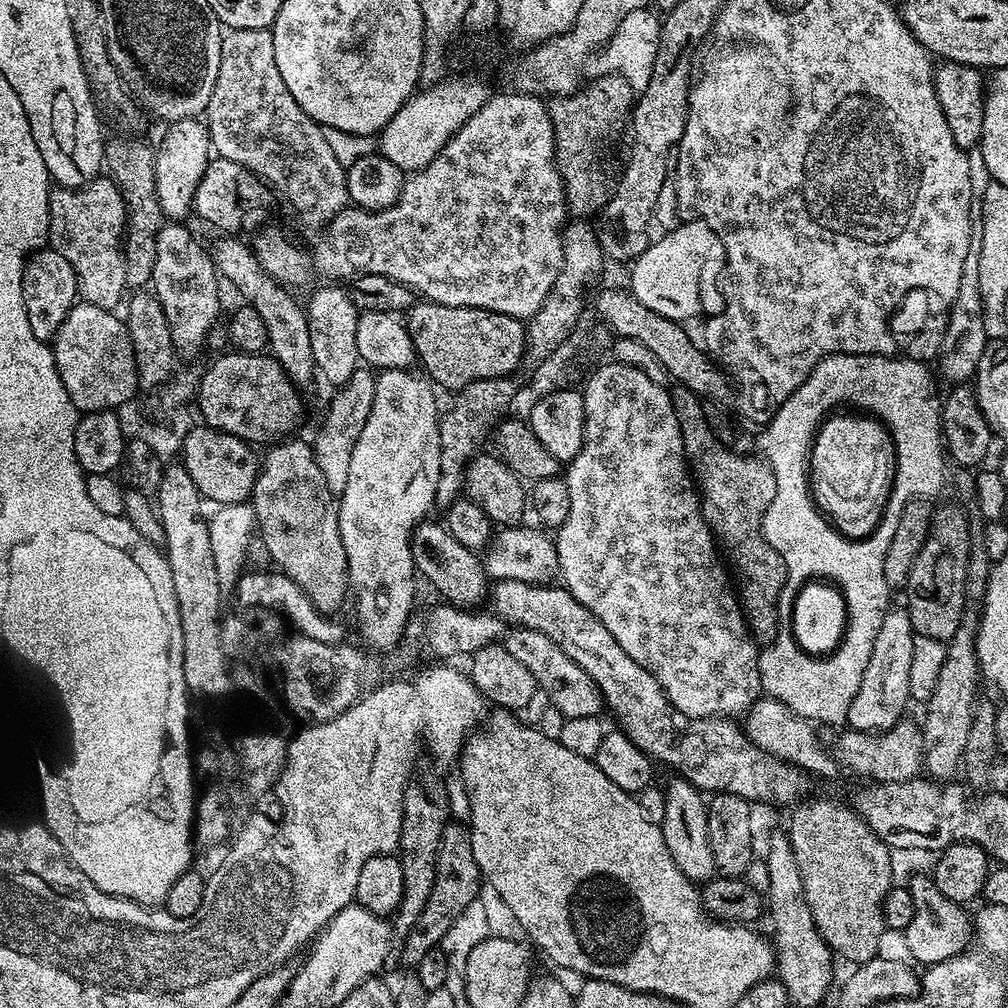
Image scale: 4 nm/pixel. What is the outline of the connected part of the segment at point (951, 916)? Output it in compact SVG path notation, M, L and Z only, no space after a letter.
M916 874L907 881L907 888L914 900L915 914L903 933L909 952L924 966L931 966L946 958L956 956L969 947L974 936L974 924L968 910L961 904L951 902L934 884L931 875Z

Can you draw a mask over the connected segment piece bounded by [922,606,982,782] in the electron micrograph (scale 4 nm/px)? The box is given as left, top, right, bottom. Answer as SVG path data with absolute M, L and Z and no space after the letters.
M972 606L965 607L964 617L958 630L947 641L946 662L942 662L942 671L938 674L938 686L934 686L934 694L926 702L928 708L924 712L924 768L927 775L936 782L948 782L957 775L964 758L966 738L972 725L972 709L976 707L982 677L980 663L976 657L976 629L978 612Z

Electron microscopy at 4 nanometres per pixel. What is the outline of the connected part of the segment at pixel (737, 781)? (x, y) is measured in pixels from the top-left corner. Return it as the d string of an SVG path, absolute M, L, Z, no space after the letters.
M498 580L491 585L490 602L491 600L491 611L500 616L508 626L538 630L555 642L567 656L574 658L574 662L578 662L578 666L582 666L582 670L586 670L586 674L590 674L590 678L600 687L600 695L603 696L605 705L610 712L612 708L613 714L620 719L619 727L624 735L632 739L634 746L641 748L653 761L661 760L664 764L673 764L680 771L677 773L701 792L705 794L729 792L749 802L769 800L772 804L788 804L787 806L795 805L805 795L803 794L805 773L795 765L788 764L787 761L780 760L779 757L754 746L735 719L727 716L697 718L682 714L682 710L675 708L668 695L664 693L658 678L654 678L650 670L638 666L638 662L634 662L634 658L630 658L630 654L626 654L626 650L622 650L622 646L614 642L614 634L610 634L610 630L606 630L606 626L598 622L595 614L586 610L582 602L578 602L578 598L571 596L567 588L527 584L516 580Z

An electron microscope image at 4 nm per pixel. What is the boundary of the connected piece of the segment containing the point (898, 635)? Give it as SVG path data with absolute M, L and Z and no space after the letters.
M889 610L882 618L878 638L874 638L874 650L870 650L870 662L866 662L866 674L858 686L858 694L850 702L846 721L849 729L865 734L887 732L901 723L904 707L910 704L910 661L914 659L916 631L907 611Z

